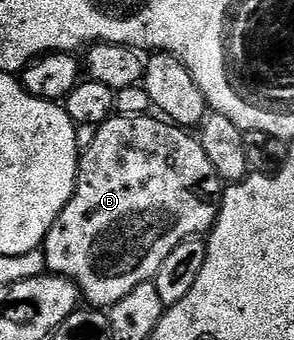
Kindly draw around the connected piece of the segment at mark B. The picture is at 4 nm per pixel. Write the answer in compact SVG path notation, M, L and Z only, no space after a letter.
M112 114L105 123L98 125L93 142L82 149L73 198L69 198L65 210L61 210L57 222L53 222L49 234L43 239L41 251L46 271L50 275L63 276L65 279L74 282L79 287L80 297L86 303L88 300L91 303L88 305L92 309L109 310L117 302L121 302L121 298L125 298L125 294L129 294L129 290L134 290L142 284L152 283L157 270L161 270L161 262L165 262L165 258L169 258L169 254L173 254L173 250L179 243L183 240L193 240L210 233L211 229L215 226L215 220L219 216L219 201L224 187L224 181L219 179L217 170L213 170L213 162L209 162L209 157L205 155L205 150L190 131L184 130L168 122L166 119L156 118L151 114L146 116L120 116Z

